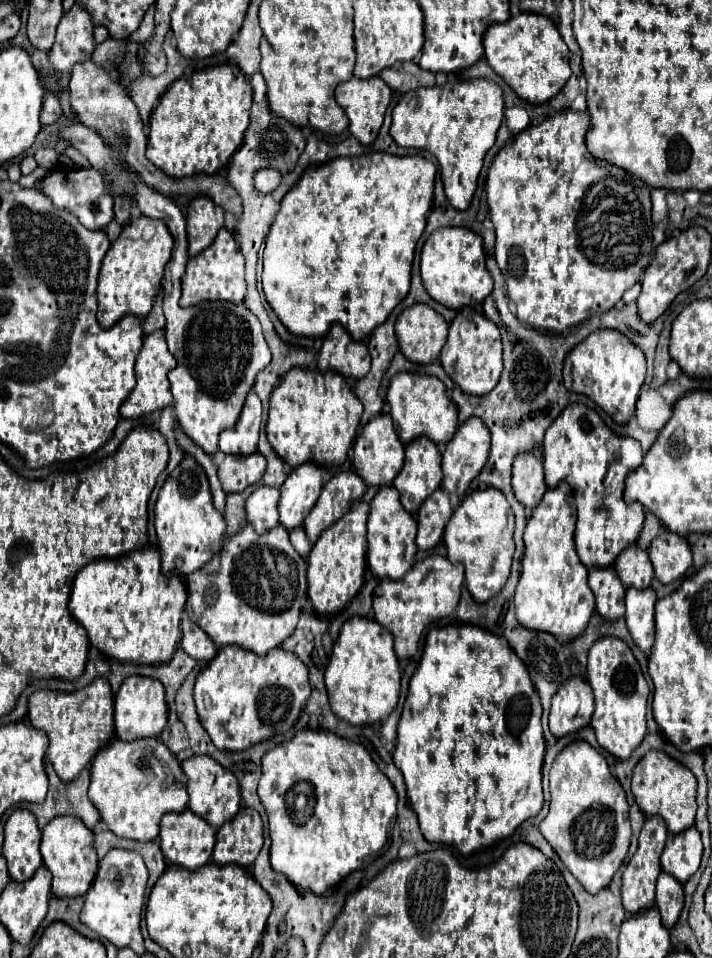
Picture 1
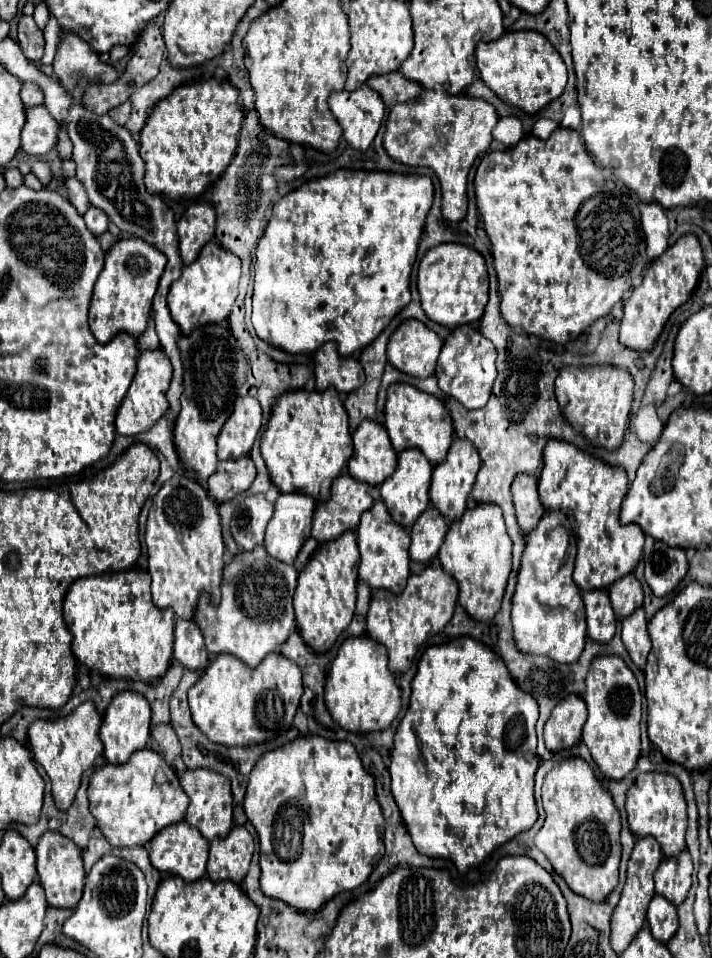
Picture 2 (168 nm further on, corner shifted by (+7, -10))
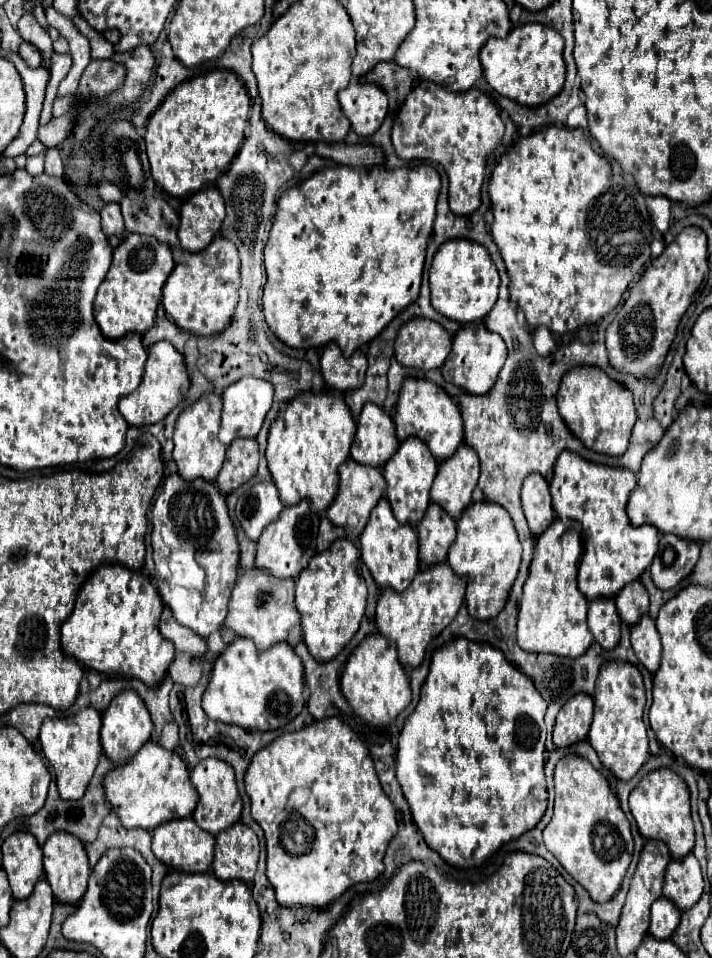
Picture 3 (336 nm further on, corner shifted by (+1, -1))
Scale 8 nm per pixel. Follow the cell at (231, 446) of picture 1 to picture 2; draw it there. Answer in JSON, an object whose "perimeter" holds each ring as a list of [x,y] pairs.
{"perimeter":[[[238,396],[234,410],[218,434],[218,460],[246,456],[262,424],[262,408],[254,396]]]}

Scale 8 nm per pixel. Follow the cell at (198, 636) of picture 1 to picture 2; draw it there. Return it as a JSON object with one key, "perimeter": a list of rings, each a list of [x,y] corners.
{"perimeter":[[[178,618],[174,622],[174,650],[172,656],[186,670],[204,670],[208,666],[208,652],[204,646],[204,636],[196,622]]]}

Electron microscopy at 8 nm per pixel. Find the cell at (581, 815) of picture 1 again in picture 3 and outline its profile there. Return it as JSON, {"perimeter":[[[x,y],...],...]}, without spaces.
{"perimeter":[[[566,755],[554,769],[554,815],[544,829],[546,849],[598,903],[614,897],[632,861],[630,823],[606,777],[580,755]]]}

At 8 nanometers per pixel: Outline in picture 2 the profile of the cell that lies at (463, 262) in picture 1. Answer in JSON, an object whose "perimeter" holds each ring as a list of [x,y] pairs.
{"perimeter":[[[452,242],[430,248],[418,266],[418,292],[426,316],[442,326],[456,328],[480,320],[488,302],[488,272],[482,254]]]}

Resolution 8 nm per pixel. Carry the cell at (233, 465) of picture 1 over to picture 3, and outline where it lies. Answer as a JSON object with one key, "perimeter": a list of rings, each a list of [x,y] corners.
{"perimeter":[[[236,439],[226,453],[222,471],[216,477],[216,487],[222,493],[232,493],[258,471],[258,443],[256,439]]]}

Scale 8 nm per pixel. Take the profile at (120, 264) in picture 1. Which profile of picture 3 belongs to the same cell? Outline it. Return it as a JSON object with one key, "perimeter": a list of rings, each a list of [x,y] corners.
{"perimeter":[[[128,233],[126,239],[114,249],[112,265],[98,287],[94,301],[94,317],[100,325],[100,331],[106,339],[120,339],[130,331],[144,333],[152,327],[158,303],[162,299],[162,287],[168,275],[174,269],[172,251],[166,243],[160,243],[156,237]]]}

